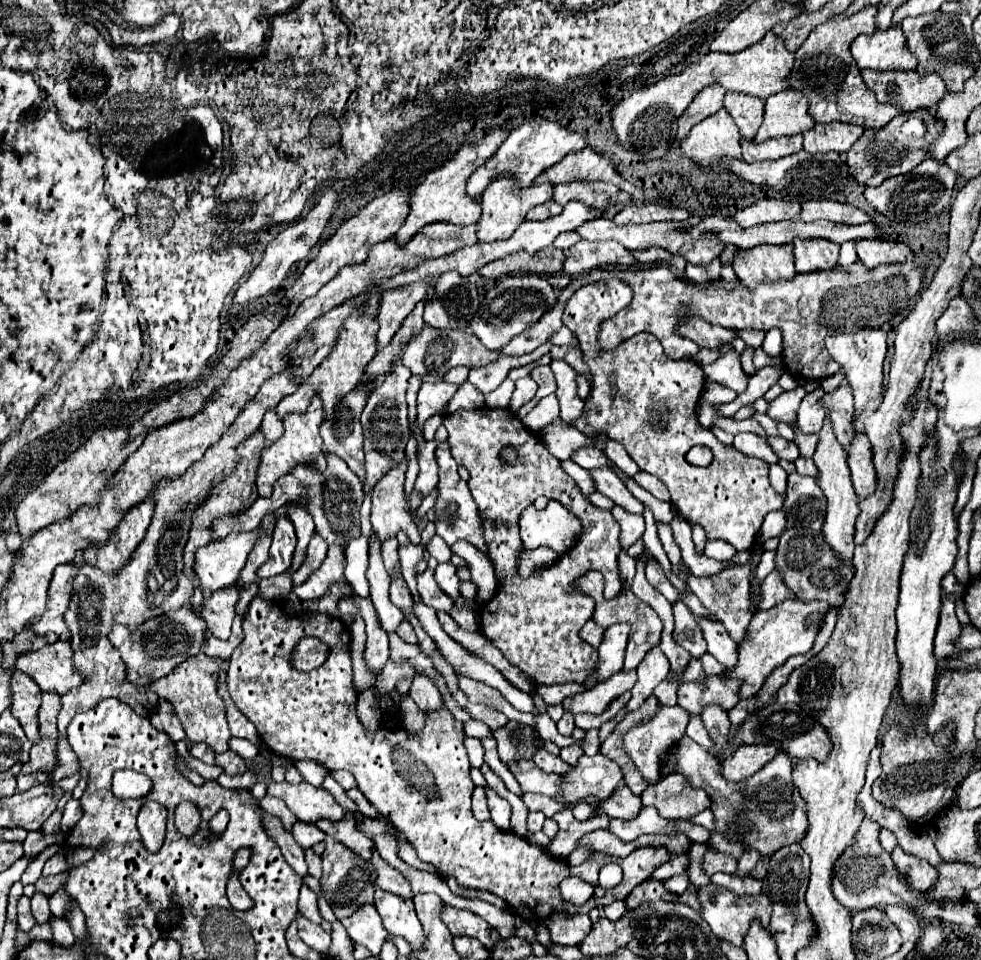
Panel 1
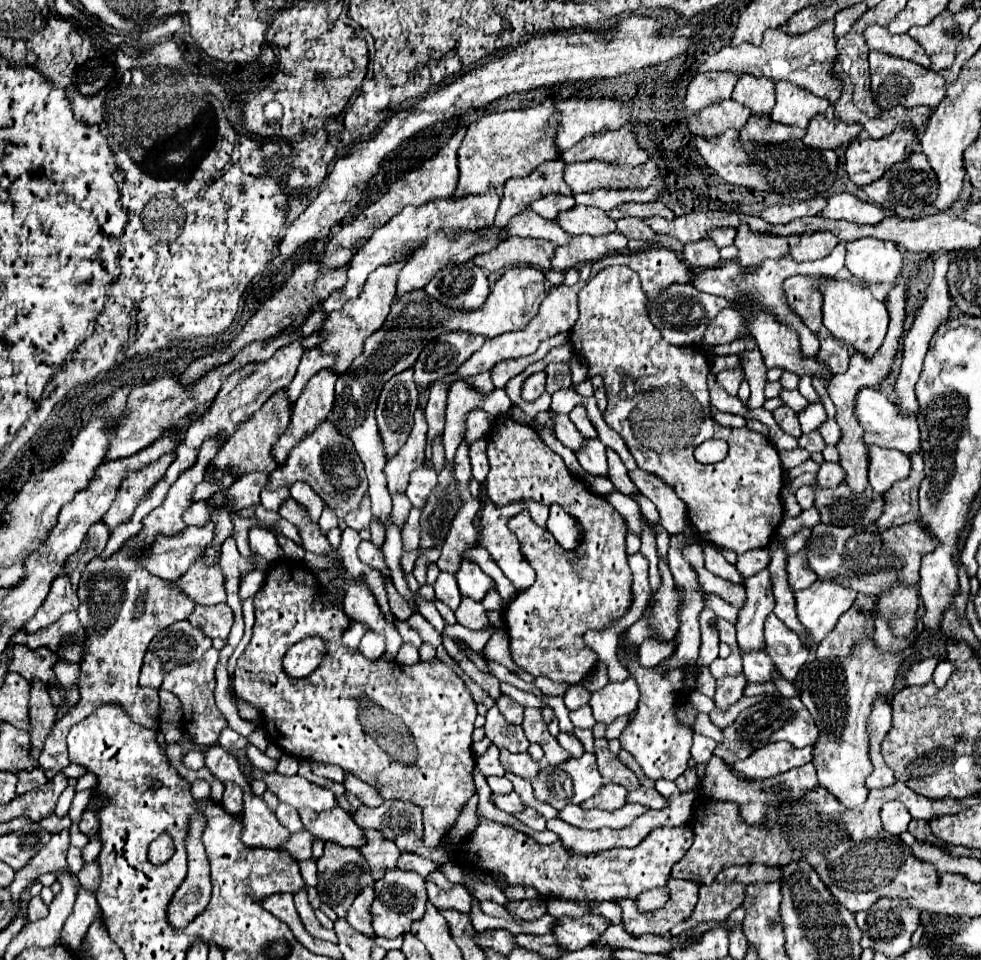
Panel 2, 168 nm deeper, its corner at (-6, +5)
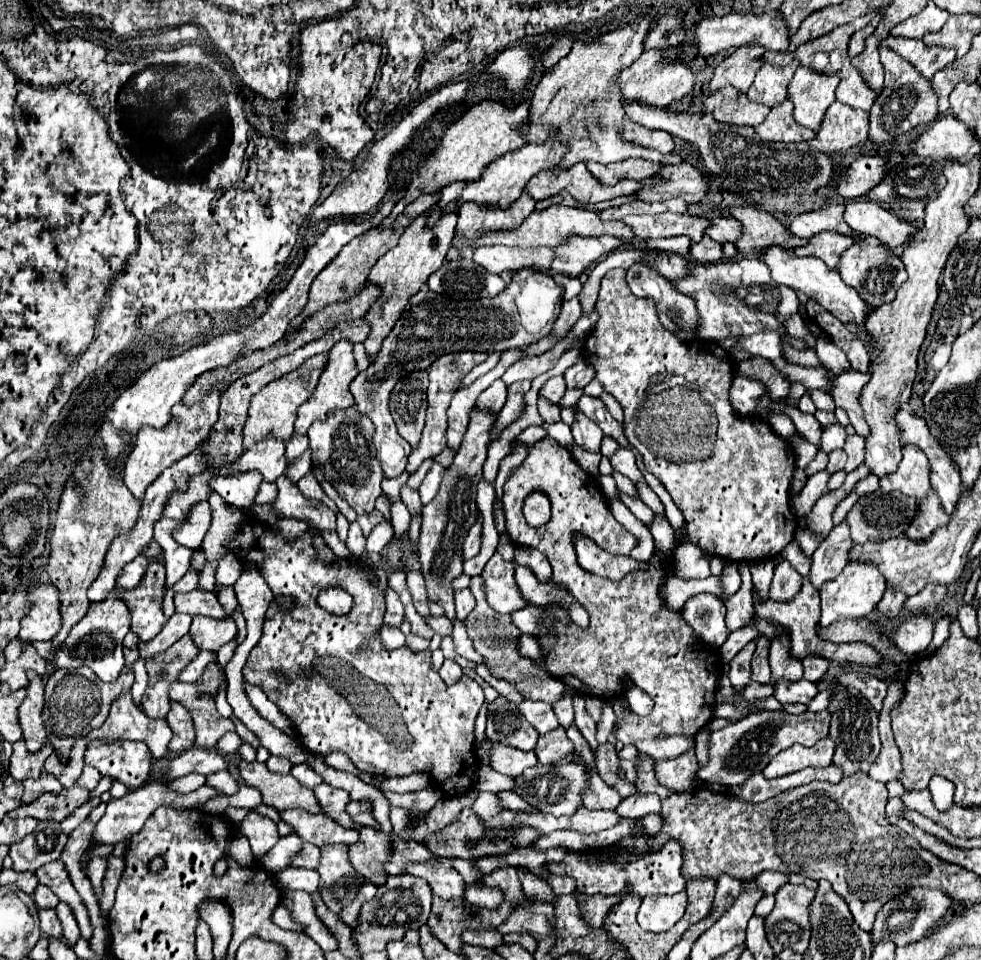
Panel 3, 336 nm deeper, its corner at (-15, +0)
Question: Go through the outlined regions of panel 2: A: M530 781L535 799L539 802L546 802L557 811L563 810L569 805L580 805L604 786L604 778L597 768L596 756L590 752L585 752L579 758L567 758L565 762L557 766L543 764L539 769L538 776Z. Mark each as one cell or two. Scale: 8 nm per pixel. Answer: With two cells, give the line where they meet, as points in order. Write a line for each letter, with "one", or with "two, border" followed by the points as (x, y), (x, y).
A: one

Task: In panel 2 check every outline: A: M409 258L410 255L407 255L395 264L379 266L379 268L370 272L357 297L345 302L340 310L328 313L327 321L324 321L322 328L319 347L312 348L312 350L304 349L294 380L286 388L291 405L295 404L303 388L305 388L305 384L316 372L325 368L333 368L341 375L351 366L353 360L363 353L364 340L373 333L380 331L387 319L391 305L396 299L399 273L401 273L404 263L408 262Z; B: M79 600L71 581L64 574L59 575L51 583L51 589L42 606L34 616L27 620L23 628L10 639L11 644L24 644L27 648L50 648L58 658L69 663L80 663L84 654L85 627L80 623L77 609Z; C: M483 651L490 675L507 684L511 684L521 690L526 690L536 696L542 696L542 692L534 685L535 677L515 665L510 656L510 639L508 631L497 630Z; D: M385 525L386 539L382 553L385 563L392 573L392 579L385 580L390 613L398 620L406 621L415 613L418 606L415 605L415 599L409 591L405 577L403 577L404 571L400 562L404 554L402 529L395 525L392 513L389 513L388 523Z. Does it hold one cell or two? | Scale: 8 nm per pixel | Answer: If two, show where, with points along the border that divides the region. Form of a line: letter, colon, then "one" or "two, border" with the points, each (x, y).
A: two, border (319, 346), (323, 351), (332, 353), (335, 356), (332, 367)
B: two, border (75, 611), (66, 611), (53, 622), (34, 632), (28, 633), (21, 629)
C: two, border (485, 660), (489, 659), (501, 663), (525, 681), (533, 683)
D: two, border (392, 579), (394, 587), (416, 609)

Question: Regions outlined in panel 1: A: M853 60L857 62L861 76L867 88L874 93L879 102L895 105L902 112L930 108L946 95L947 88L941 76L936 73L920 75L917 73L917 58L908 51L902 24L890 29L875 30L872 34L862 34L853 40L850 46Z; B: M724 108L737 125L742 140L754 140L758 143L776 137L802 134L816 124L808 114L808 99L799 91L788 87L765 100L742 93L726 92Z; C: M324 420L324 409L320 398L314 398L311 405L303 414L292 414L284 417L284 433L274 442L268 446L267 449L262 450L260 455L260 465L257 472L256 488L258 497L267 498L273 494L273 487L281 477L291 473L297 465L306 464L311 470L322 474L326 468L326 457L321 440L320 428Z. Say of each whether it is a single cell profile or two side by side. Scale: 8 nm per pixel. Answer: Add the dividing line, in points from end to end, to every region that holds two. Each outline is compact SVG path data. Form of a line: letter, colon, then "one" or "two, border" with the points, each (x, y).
A: two, border (915, 70), (865, 69), (861, 72)
B: two, border (764, 100), (763, 120), (758, 126), (757, 132), (753, 137), (754, 139)
C: one

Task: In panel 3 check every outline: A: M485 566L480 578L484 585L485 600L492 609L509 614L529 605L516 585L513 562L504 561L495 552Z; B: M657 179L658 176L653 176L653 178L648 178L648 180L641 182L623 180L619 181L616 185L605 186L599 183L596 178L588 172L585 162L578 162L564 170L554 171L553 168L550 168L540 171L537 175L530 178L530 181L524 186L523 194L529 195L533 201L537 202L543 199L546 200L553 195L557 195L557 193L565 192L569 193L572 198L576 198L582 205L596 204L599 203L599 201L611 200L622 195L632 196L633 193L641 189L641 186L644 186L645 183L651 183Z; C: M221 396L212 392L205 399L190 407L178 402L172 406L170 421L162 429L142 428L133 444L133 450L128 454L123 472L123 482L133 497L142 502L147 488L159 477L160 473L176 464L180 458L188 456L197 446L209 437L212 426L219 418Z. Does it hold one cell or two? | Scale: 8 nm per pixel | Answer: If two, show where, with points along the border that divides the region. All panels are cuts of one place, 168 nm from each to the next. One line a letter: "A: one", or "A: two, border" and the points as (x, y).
A: one
B: one
C: one

